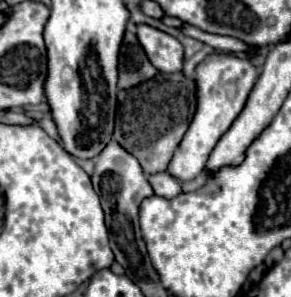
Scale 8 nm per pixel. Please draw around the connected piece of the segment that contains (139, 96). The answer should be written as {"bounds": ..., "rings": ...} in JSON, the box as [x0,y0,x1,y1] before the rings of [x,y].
{"bounds":[113,74,195,174],"rings":[[[157,74],[135,88],[121,90],[117,102],[113,138],[139,160],[145,174],[165,172],[195,112],[195,82],[185,76],[175,78],[175,74]]]}

